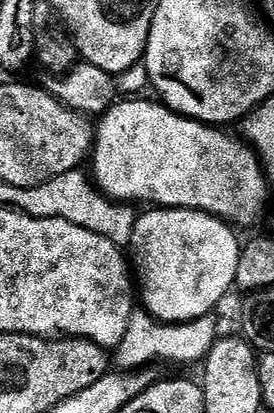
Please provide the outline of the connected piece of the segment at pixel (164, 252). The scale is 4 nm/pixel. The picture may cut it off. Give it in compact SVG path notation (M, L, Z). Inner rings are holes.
M187 207L149 210L153 211L136 216L131 242L131 263L135 268L140 302L141 299L145 302L142 303L144 310L160 323L190 323L205 315L213 315L216 307L224 301L225 294L234 290L237 281L243 246L242 240L237 240L238 232L224 219L217 219L206 211L190 211Z

